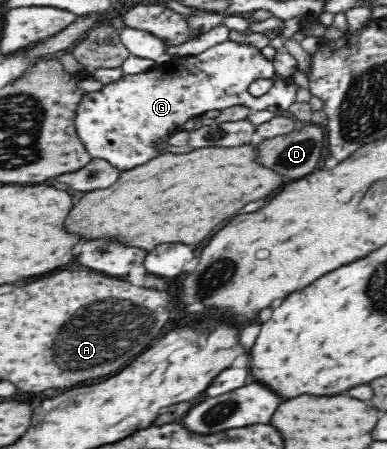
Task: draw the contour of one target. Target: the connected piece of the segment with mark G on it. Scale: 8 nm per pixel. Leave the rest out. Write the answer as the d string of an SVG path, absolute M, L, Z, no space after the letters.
M226 40L218 43L198 55L173 58L166 63L152 65L146 73L122 75L118 81L103 85L101 89L86 92L82 95L76 115L74 128L80 142L93 158L102 158L115 165L118 169L132 169L158 156L156 147L164 145L168 133L188 127L192 119L207 111L226 111L234 106L245 105L252 111L282 111L287 110L296 102L296 90L290 89L292 80L282 80L282 91L268 91L262 97L254 97L249 92L250 85L255 85L260 79L272 79L275 65L272 59L266 58L261 49L249 43Z

